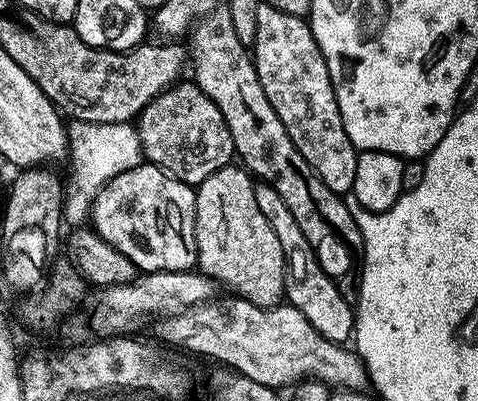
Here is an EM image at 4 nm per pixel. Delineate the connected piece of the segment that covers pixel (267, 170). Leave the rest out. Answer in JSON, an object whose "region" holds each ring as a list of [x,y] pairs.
{"region":[[[200,17],[189,34],[189,58],[193,66],[195,62],[193,81],[203,89],[205,96],[209,96],[209,100],[213,100],[213,104],[217,104],[221,116],[225,116],[235,153],[240,159],[243,157],[242,165],[260,183],[272,186],[281,200],[289,204],[293,220],[301,224],[301,232],[305,232],[307,238],[335,238],[337,245],[347,249],[349,257],[355,262],[362,261],[363,237],[346,201],[320,180],[317,172],[309,168],[305,156],[297,152],[293,140],[289,140],[281,116],[273,112],[273,104],[269,104],[269,96],[265,96],[265,88],[261,88],[252,51],[237,40],[230,17],[207,17]]]}

